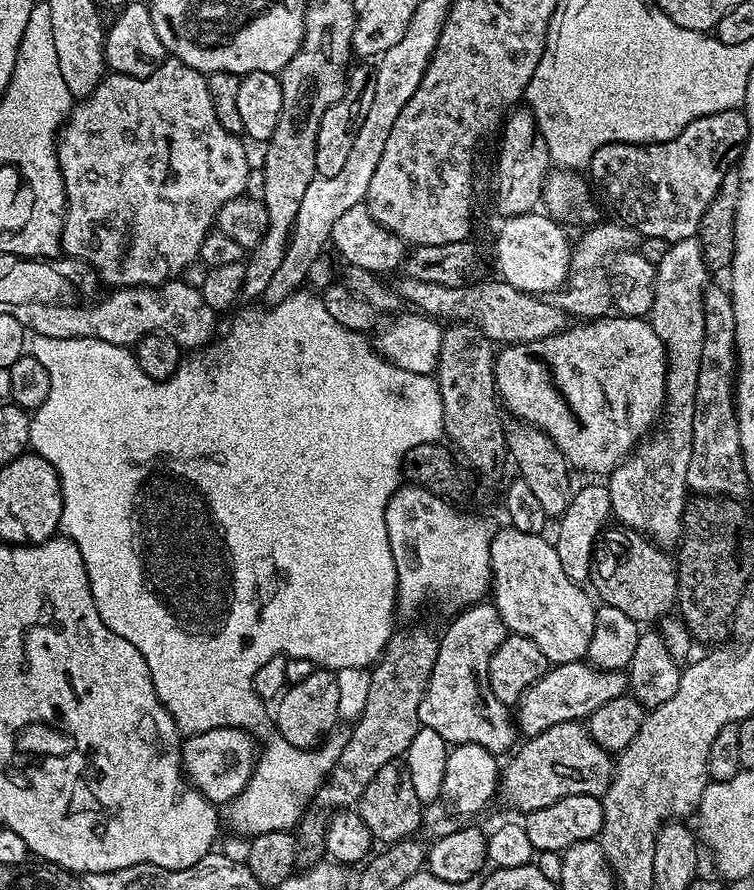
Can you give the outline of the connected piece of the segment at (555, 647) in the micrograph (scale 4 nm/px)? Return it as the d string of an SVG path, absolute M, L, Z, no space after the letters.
M511 526L497 531L492 538L492 587L490 589L491 603L496 605L502 622L508 627L509 633L525 636L542 650L544 659L549 665L555 666L584 660L588 655L590 638L596 625L597 605L592 604L593 597L587 591L583 592L581 585L566 576L562 565L558 562L556 545L551 539L544 540L543 535L522 534L522 530Z

